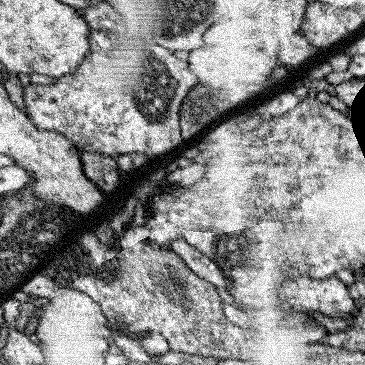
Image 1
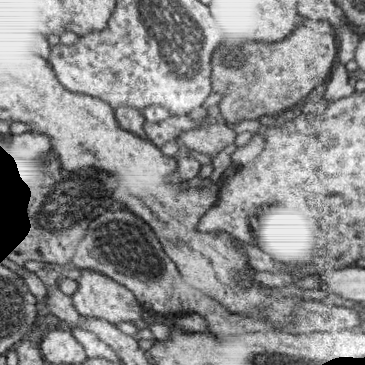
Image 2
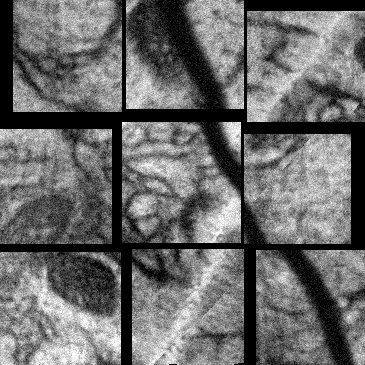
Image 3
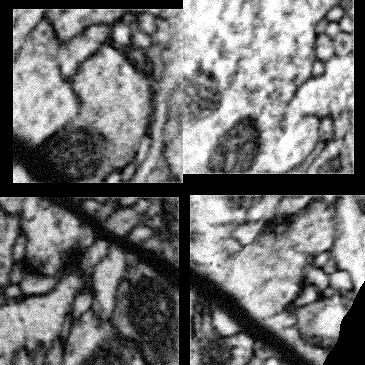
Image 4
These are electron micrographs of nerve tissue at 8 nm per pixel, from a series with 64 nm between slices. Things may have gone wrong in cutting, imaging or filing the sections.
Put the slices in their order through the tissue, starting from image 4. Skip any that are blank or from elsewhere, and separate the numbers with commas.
4, 3, 1, 2

